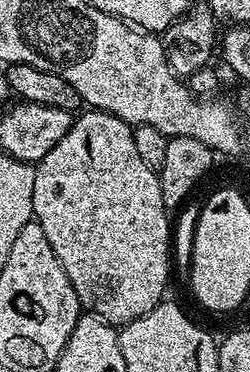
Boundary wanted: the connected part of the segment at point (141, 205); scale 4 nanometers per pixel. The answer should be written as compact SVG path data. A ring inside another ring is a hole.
M101 109L83 112L72 120L69 131L65 131L65 136L57 142L57 147L53 147L53 151L45 154L35 165L33 217L38 221L41 231L45 231L45 239L49 239L49 247L53 247L53 255L61 259L61 267L65 267L65 275L69 275L69 283L73 283L73 291L77 291L80 306L88 313L96 313L102 321L122 327L133 319L141 319L141 315L153 311L153 307L157 307L160 301L164 300L166 293L163 292L167 289L167 276L171 273L171 249L167 246L171 241L171 221L167 218L169 210L163 203L159 174L149 167L149 163L145 163L145 159L141 159L137 146L133 143L132 126Z

